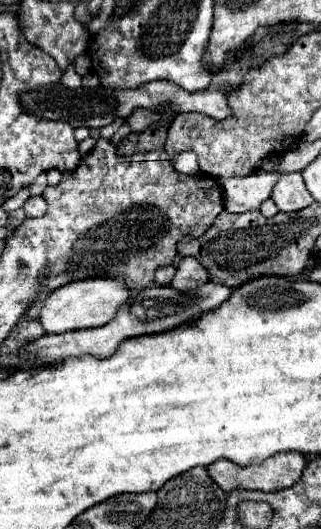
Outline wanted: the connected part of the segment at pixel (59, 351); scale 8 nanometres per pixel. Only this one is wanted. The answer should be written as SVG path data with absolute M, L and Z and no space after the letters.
M207 281L197 289L191 291L177 291L173 287L147 287L133 291L131 297L119 307L117 315L113 321L109 321L103 327L95 329L83 329L83 331L73 331L73 333L61 333L61 335L43 335L37 337L35 341L29 341L23 345L19 351L19 357L25 359L25 365L51 365L59 363L71 357L97 357L97 359L107 359L115 353L115 349L131 339L131 337L145 337L145 335L157 335L157 333L167 333L179 325L191 323L199 319L203 313L209 313L217 309L221 303L225 303L231 295L231 289L227 285L219 285L215 281Z

